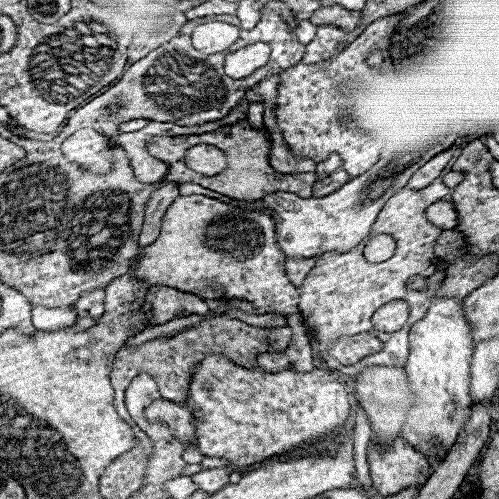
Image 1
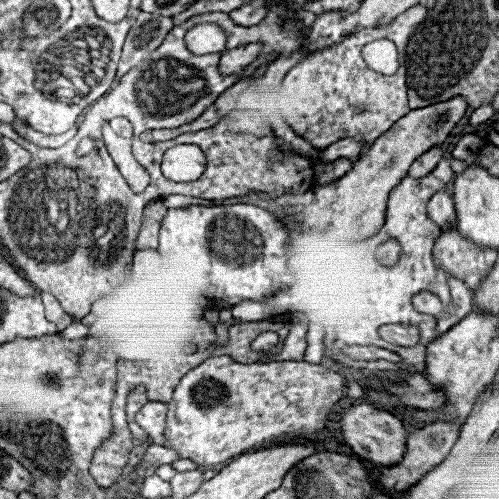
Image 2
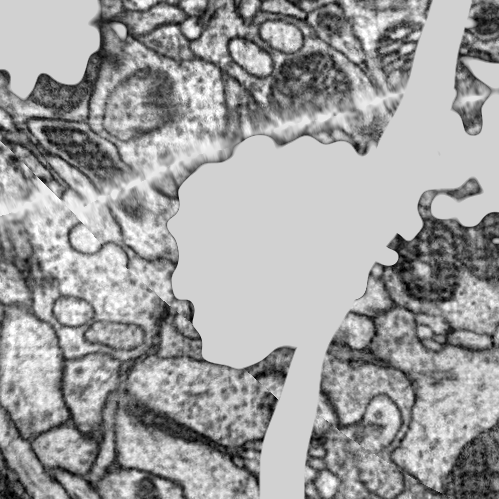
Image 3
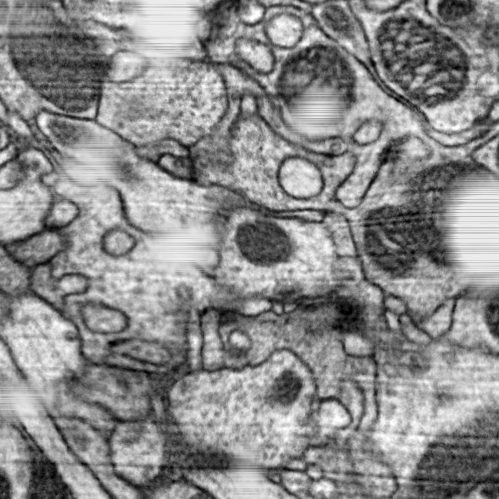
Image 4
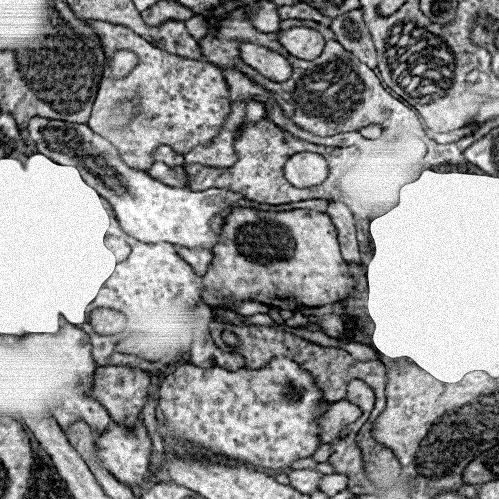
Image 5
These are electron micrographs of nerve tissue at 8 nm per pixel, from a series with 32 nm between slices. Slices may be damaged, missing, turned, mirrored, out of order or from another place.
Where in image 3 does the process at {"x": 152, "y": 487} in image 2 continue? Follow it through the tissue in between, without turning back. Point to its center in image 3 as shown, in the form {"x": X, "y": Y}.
{"x": 327, "y": 483}

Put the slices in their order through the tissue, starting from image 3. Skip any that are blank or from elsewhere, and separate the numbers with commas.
3, 1, 5, 4, 2

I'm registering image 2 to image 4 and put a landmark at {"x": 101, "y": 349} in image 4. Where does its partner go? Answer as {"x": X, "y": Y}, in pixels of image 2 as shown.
{"x": 405, "y": 360}

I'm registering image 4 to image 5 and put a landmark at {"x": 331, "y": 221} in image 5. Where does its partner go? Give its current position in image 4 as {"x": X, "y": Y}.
{"x": 329, "y": 228}

